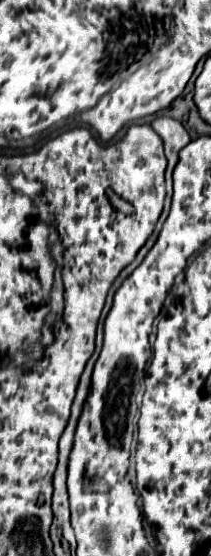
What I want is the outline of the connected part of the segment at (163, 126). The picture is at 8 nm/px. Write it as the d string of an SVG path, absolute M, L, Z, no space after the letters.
M157 117L153 119L151 127L159 133L159 137L165 143L165 155L169 161L167 173L169 173L177 163L177 153L181 151L181 147L185 147L191 141L189 133L181 123L177 123L177 119L171 119L171 117Z

